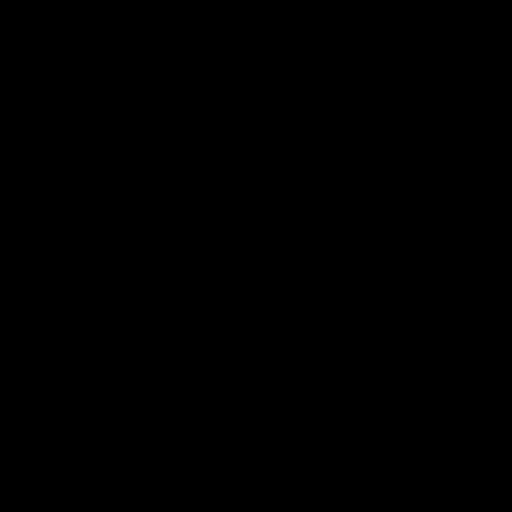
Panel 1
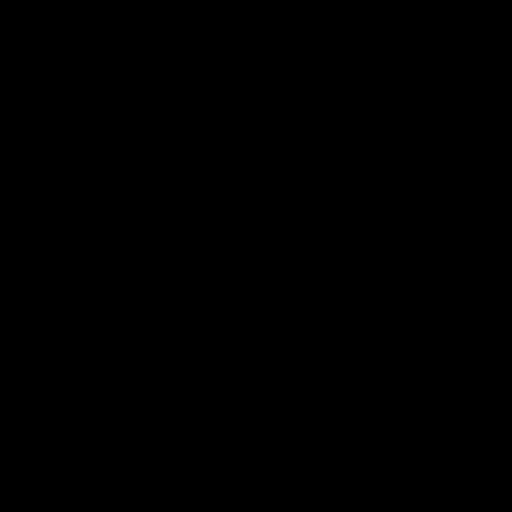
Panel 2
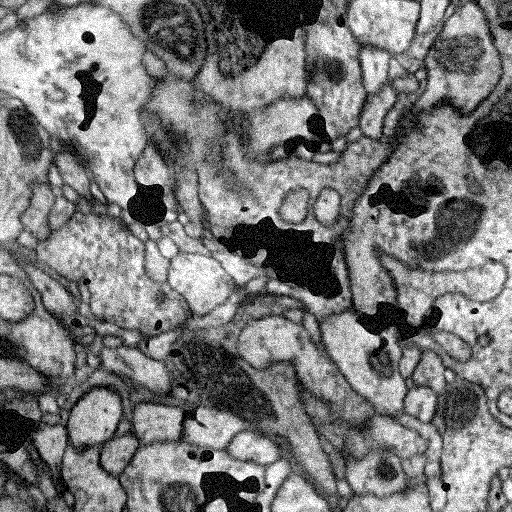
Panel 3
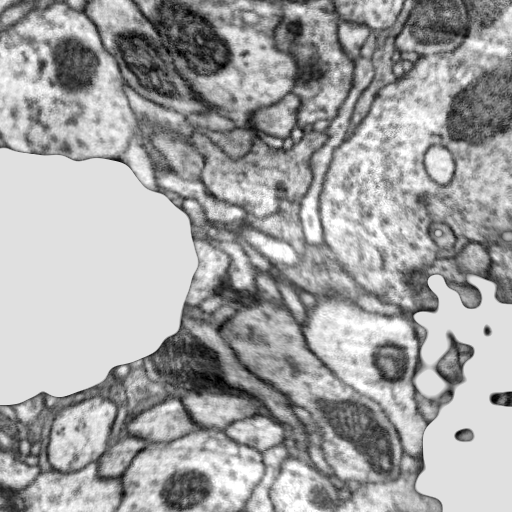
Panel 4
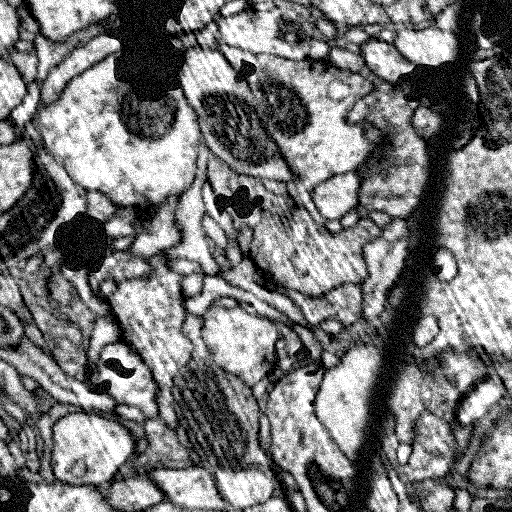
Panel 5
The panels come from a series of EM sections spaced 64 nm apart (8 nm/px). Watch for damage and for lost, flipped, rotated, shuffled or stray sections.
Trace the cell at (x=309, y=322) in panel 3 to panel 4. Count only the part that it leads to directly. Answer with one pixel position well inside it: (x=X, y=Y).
(x=289, y=295)

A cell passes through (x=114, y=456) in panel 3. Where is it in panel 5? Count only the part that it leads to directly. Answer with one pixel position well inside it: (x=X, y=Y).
(x=133, y=496)

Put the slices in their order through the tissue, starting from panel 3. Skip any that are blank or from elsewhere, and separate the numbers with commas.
3, 4, 5

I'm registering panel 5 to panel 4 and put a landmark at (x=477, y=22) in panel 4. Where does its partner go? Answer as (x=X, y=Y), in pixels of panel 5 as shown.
(x=492, y=129)

